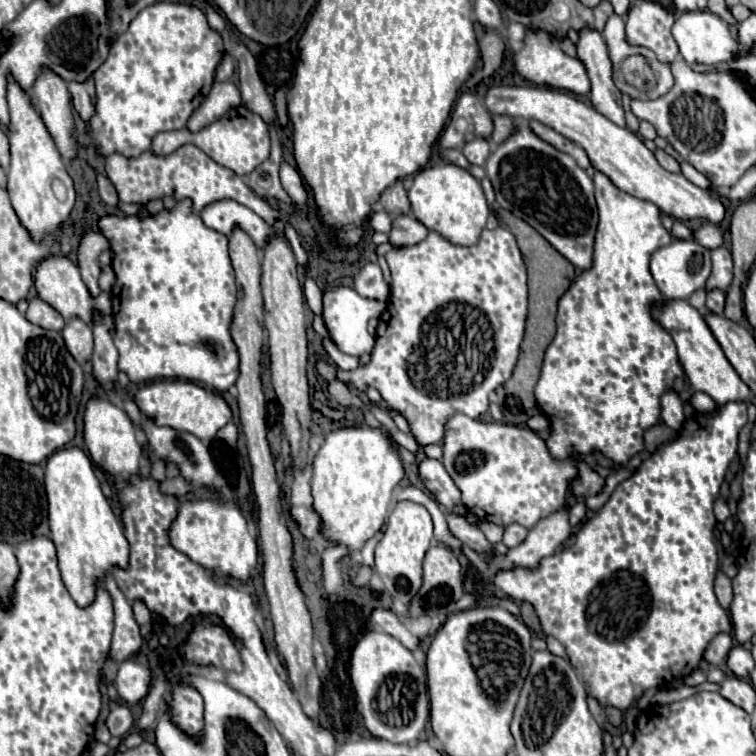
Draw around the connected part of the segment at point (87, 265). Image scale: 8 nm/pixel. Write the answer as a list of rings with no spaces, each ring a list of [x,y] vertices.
[[[86,233],[82,237],[80,247],[78,247],[78,267],[80,267],[80,273],[82,273],[82,281],[86,283],[92,297],[102,293],[100,285],[98,285],[98,277],[100,277],[98,255],[109,247],[108,239],[101,233]]]

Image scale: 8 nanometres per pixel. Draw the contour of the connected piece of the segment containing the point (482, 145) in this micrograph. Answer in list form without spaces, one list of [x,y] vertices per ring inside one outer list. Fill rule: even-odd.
[[[476,137],[464,145],[464,155],[472,165],[484,165],[490,153],[490,143],[484,137]]]

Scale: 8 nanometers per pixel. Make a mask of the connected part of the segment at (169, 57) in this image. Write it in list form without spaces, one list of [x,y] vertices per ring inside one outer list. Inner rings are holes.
[[[160,1],[140,11],[126,33],[122,33],[110,47],[108,59],[94,71],[96,111],[88,119],[88,129],[96,141],[98,155],[108,157],[112,153],[120,153],[124,157],[140,157],[150,149],[152,139],[158,133],[184,129],[188,117],[212,89],[214,73],[224,53],[220,33],[208,25],[206,15],[196,5]]]

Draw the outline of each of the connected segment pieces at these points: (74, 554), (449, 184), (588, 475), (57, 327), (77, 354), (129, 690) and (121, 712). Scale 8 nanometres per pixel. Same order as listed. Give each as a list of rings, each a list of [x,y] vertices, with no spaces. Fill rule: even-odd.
[[[62,447],[46,459],[44,487],[48,497],[48,523],[58,549],[58,565],[72,599],[86,607],[94,601],[94,581],[102,581],[112,565],[128,565],[128,541],[108,499],[94,475],[90,457],[80,447]]]
[[[440,163],[418,171],[414,185],[408,191],[408,199],[418,221],[422,221],[430,231],[438,231],[456,245],[474,245],[490,215],[490,207],[486,203],[480,181],[466,169],[452,163]]]
[[[578,461],[578,469],[580,469],[580,479],[572,483],[572,491],[574,495],[588,495],[588,493],[598,493],[604,485],[604,479],[594,473],[586,463]]]
[[[34,297],[28,305],[28,311],[26,311],[26,319],[38,327],[44,327],[44,329],[54,329],[54,331],[62,331],[64,327],[64,317],[52,307],[48,305],[46,301],[42,301],[40,297]]]
[[[72,317],[70,321],[66,321],[62,337],[68,351],[80,365],[90,359],[94,343],[92,343],[92,329],[88,323],[84,323],[80,317]]]
[[[132,659],[124,661],[118,669],[118,675],[116,675],[116,691],[118,695],[134,705],[138,701],[142,701],[146,695],[148,695],[148,687],[150,687],[150,681],[152,681],[152,671],[150,667],[146,665],[140,665]]]
[[[114,705],[114,709],[110,711],[108,719],[106,719],[106,725],[108,725],[108,731],[114,735],[114,737],[124,737],[128,735],[130,727],[132,727],[134,719],[132,719],[132,713],[126,705]]]

